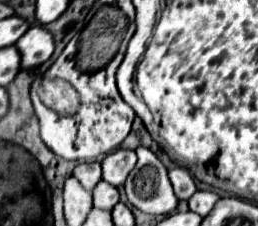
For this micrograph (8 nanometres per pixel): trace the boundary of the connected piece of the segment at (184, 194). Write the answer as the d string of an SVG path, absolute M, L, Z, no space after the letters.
M181 167L169 171L169 179L171 179L173 189L175 189L175 195L179 199L189 199L197 191L197 187L193 189L193 177L189 175L189 171L185 171Z

